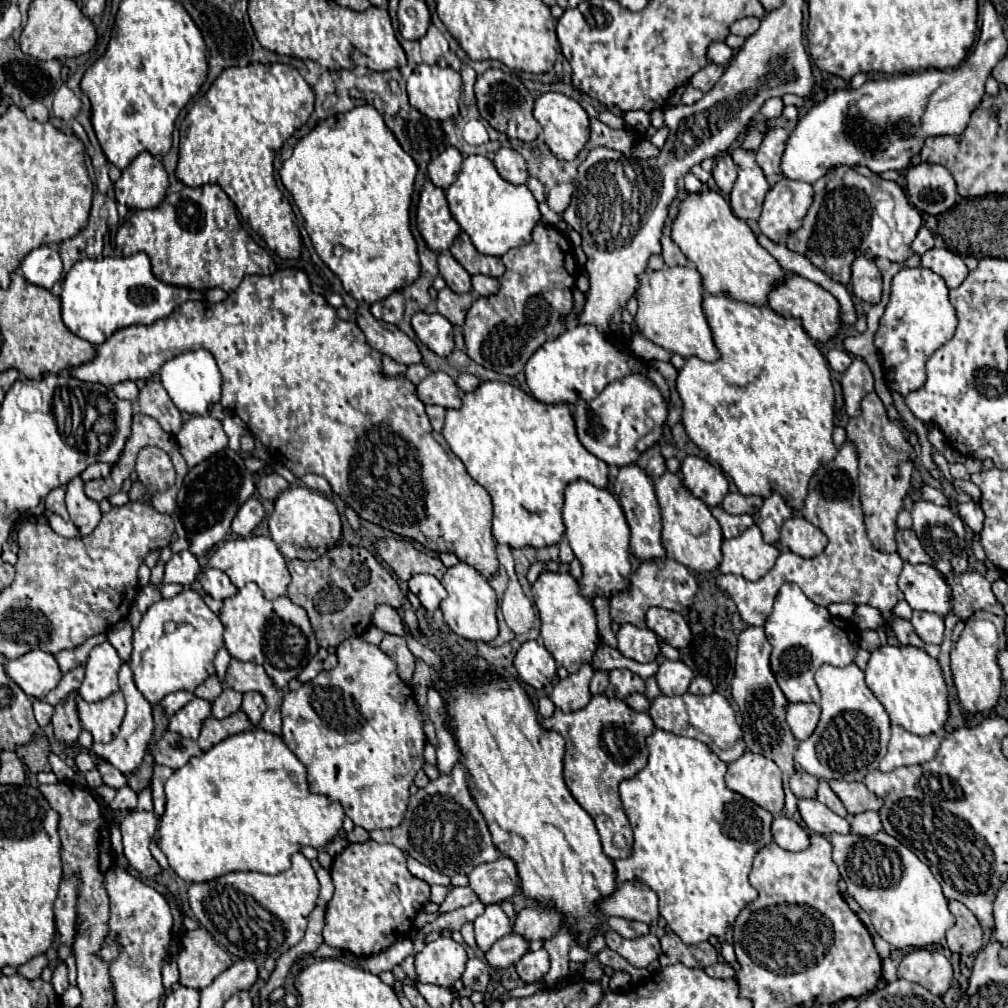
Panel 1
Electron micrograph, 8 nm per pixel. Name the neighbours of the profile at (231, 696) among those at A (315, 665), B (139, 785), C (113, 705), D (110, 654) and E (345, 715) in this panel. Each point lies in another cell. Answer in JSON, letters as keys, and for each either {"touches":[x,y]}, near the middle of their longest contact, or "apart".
{"A":"apart","B":"apart","C":"apart","D":"apart","E":"apart"}

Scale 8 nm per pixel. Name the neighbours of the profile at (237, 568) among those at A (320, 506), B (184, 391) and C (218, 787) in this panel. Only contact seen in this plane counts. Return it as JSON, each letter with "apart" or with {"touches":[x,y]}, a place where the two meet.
{"A":{"touches":[278,548]},"B":"apart","C":"apart"}

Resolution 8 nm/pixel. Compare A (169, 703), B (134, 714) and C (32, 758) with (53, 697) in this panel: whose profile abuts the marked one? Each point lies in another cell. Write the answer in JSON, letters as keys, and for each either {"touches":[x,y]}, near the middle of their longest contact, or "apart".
{"A":"apart","B":"apart","C":"apart"}

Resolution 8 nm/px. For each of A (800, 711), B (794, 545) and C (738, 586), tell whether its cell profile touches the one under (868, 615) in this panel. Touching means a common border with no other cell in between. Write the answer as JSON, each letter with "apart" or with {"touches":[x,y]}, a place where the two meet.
{"A":"apart","B":"apart","C":{"touches":[872,606]}}

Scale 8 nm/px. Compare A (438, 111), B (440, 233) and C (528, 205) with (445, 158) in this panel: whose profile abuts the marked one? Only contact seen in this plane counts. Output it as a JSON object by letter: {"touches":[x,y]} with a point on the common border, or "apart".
{"A":"apart","B":{"touches":[435,184]},"C":{"touches":[457,175]}}

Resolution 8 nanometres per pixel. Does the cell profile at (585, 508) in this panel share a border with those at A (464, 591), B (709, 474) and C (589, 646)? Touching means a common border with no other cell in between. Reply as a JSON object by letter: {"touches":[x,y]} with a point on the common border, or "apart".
{"A":"apart","B":"apart","C":{"touches":[581,593]}}

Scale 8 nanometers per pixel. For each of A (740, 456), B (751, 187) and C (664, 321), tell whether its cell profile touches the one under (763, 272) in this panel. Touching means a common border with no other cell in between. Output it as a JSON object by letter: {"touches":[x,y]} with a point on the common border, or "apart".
{"A":{"touches":[735,299]},"B":{"touches":[733,212]},"C":{"touches":[700,275]}}

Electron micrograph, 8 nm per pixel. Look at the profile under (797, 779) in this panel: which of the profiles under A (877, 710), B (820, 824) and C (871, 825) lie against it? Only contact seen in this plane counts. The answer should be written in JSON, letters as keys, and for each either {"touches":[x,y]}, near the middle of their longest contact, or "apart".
{"A":{"touches":[811,774]},"B":{"touches":[807,798]},"C":"apart"}

